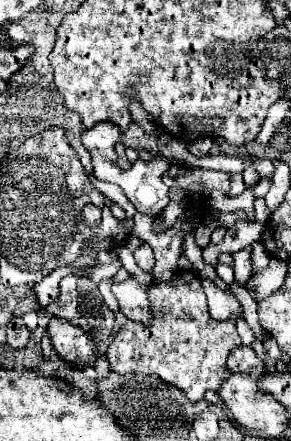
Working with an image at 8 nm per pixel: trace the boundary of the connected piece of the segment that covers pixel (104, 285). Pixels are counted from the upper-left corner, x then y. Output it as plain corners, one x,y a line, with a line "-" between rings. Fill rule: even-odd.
103,279
99,285
99,291
103,297
104,303
112,310
116,312
119,310
118,302
115,297
113,297
111,286
113,284
113,279

